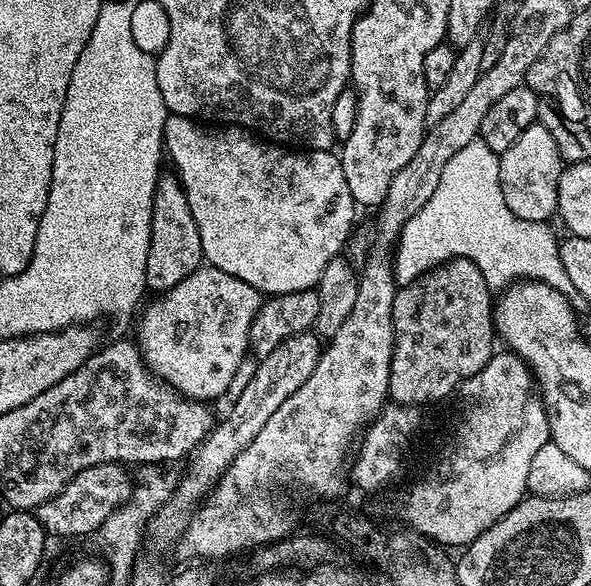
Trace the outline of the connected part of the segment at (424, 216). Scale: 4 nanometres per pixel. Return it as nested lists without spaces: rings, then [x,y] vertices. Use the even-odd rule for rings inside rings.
[[[480,139],[467,143],[463,151],[459,151],[443,167],[443,175],[439,175],[439,187],[435,187],[435,195],[427,199],[423,211],[419,211],[401,228],[395,242],[397,258],[392,258],[393,272],[398,286],[409,285],[419,279],[436,265],[442,265],[453,257],[465,257],[479,267],[483,279],[489,284],[490,290],[501,291],[522,280],[542,281],[563,294],[570,292],[571,286],[567,279],[567,271],[563,271],[561,251],[558,238],[553,238],[550,227],[544,221],[528,221],[519,219],[507,207],[503,199],[501,184],[497,178],[500,156],[491,151]]]

